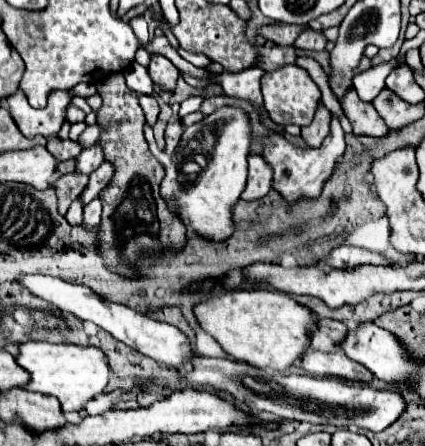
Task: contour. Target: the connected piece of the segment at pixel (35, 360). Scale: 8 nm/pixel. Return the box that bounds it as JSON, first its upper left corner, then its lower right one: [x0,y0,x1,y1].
[16,341,110,411]

